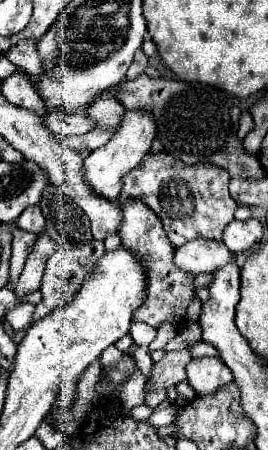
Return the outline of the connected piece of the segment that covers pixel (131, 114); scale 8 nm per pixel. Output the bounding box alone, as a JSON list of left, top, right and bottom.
[82,111,156,201]

